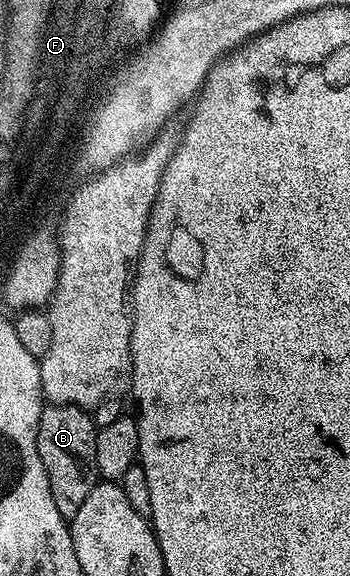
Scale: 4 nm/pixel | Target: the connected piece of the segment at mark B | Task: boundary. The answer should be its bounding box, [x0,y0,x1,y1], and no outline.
[36,403,100,521]

